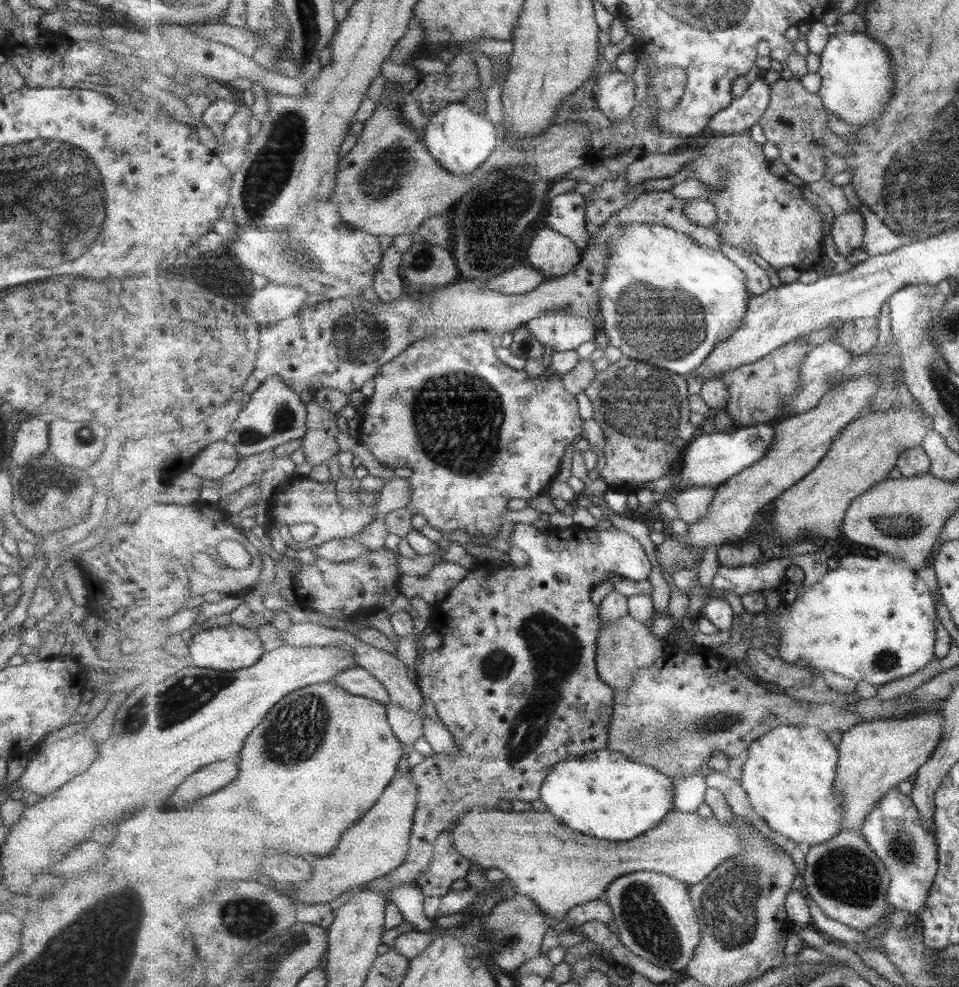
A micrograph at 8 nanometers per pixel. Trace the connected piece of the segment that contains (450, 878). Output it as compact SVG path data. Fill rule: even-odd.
M449 828L440 834L435 845L435 858L425 876L419 878L417 886L423 889L427 898L447 896L451 892L451 884L465 880L471 871L471 862L457 851L451 833L452 828Z

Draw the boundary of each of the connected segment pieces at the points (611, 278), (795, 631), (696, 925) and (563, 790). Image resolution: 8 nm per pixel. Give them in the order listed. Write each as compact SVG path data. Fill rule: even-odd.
M633 223L627 225L626 229L619 229L614 234L608 249L607 270L598 292L600 295L601 330L608 336L609 344L618 347L623 352L623 356L653 363L655 366L671 370L673 373L689 376L702 366L717 345L726 341L733 334L733 331L740 327L740 322L747 312L752 296L747 290L747 276L745 276L745 272L739 266L736 266L718 249L713 249L709 246L705 247L688 234L673 230L671 227L645 223Z
M880 554L877 557L868 555L846 555L839 561L839 566L821 578L819 582L813 584L808 589L800 591L795 601L791 605L781 603L785 612L777 619L772 620L781 628L778 649L775 649L775 655L780 656L785 662L795 663L797 665L811 664L815 665L818 670L831 670L841 676L853 679L854 681L867 681L874 685L884 685L891 681L896 681L901 677L908 677L915 674L918 670L924 669L933 658L935 658L935 640L937 640L937 628L935 628L935 618L937 610L935 609L935 600L933 592L925 584L923 578L919 578L915 570L906 568L900 562L895 562L888 555Z
M633 872L613 881L604 899L613 910L618 938L629 950L659 966L686 971L702 939L700 918L687 883L659 872Z
M608 748L556 764L541 794L547 811L564 825L613 842L634 840L656 828L674 810L676 800L672 777Z

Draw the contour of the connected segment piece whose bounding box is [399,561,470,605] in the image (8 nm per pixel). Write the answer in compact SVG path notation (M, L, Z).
M443 561L437 563L426 577L417 575L400 576L400 592L410 598L420 596L429 605L443 604L448 594L469 574L457 563Z

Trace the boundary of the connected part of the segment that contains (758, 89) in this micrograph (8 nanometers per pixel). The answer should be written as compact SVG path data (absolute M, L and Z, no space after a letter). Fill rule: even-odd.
M757 78L729 108L715 114L710 119L708 127L716 135L731 135L751 128L769 108L771 87L772 85L767 84L764 79Z

